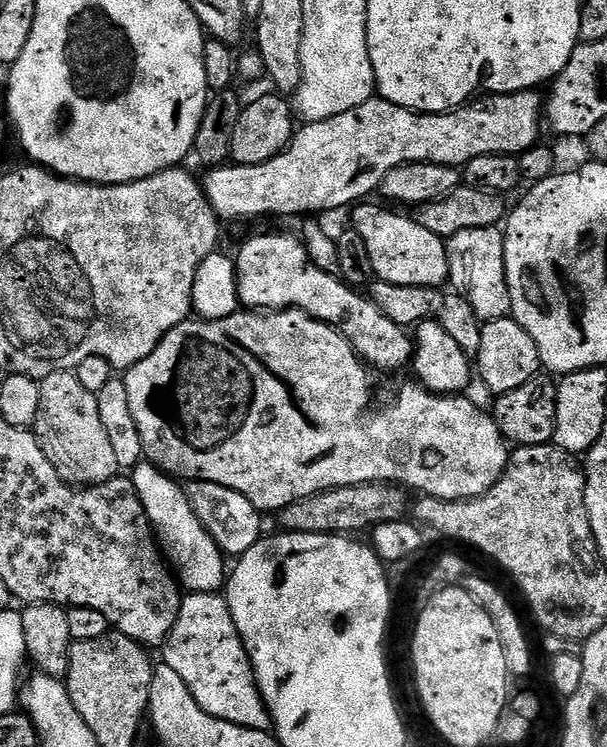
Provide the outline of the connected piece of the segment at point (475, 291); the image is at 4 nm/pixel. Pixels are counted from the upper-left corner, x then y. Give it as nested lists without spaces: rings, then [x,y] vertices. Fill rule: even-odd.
[[[499,227],[482,230],[462,230],[462,234],[447,237],[448,279],[455,295],[470,302],[474,314],[482,322],[505,319],[512,311],[510,290],[506,282],[504,234]]]

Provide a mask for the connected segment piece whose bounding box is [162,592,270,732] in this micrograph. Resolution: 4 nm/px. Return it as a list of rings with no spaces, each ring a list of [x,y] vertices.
[[[193,592],[185,595],[180,602],[178,622],[174,622],[174,630],[162,645],[163,663],[170,666],[186,682],[190,694],[194,694],[194,702],[206,710],[214,718],[222,722],[234,722],[234,726],[253,728],[254,730],[269,731],[268,708],[260,697],[256,685],[256,675],[252,670],[242,638],[234,626],[234,618],[228,609],[228,601],[223,595],[214,592]]]

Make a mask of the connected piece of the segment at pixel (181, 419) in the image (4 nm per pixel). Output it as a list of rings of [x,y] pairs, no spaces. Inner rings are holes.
[[[285,308],[238,310],[230,318],[221,320],[183,320],[181,324],[174,326],[174,330],[170,330],[170,334],[166,334],[166,338],[162,338],[162,342],[158,342],[154,354],[142,358],[142,362],[127,369],[122,379],[126,394],[130,397],[130,411],[134,413],[134,422],[138,422],[138,434],[142,434],[147,463],[156,465],[161,472],[168,473],[180,482],[205,480],[218,486],[226,486],[242,494],[242,498],[246,498],[264,514],[279,513],[280,509],[299,500],[317,496],[319,492],[359,484],[395,484],[413,493],[420,492],[416,494],[432,496],[435,500],[473,500],[486,494],[486,490],[490,490],[490,486],[494,486],[494,482],[502,478],[508,465],[510,445],[498,430],[496,421],[485,409],[483,412],[474,401],[467,400],[467,395],[437,396],[416,382],[398,389],[396,397],[389,404],[384,404],[381,408],[368,408],[372,404],[371,375],[373,373],[368,365],[360,359],[354,346],[350,346],[350,342],[337,328],[323,324],[313,316],[307,316],[299,308]]]

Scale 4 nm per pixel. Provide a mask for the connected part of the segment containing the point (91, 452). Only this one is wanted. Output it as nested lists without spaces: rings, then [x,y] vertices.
[[[75,371],[55,372],[40,380],[38,418],[34,431],[46,458],[50,458],[54,470],[58,470],[67,484],[95,486],[117,479],[119,472],[116,471],[121,471],[122,465],[114,454],[106,426],[102,426],[96,394],[78,382]]]

